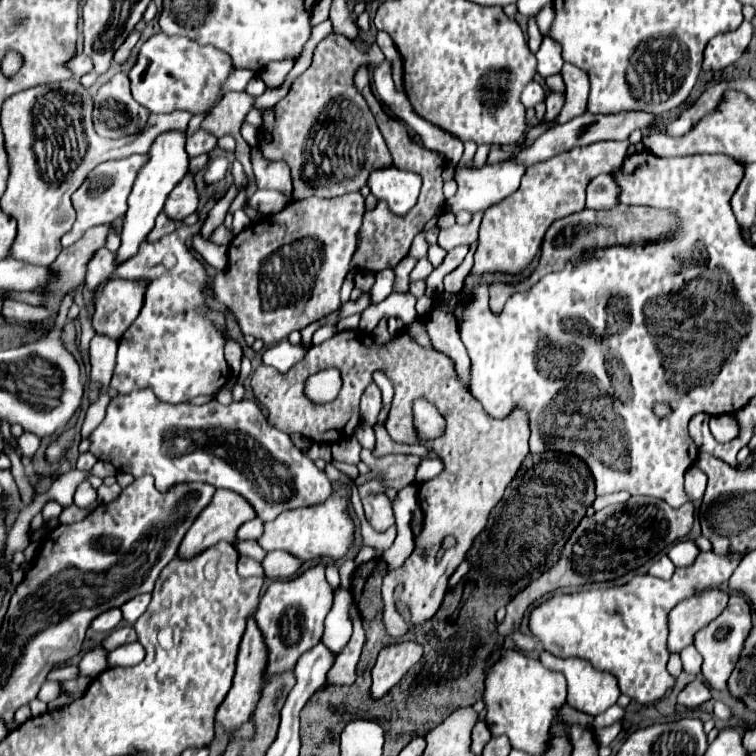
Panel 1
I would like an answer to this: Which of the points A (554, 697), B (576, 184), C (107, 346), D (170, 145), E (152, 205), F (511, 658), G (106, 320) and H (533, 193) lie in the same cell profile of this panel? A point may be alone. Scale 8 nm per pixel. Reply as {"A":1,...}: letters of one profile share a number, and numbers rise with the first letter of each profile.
{"A":1,"B":2,"C":3,"D":4,"E":4,"F":1,"G":5,"H":2}

